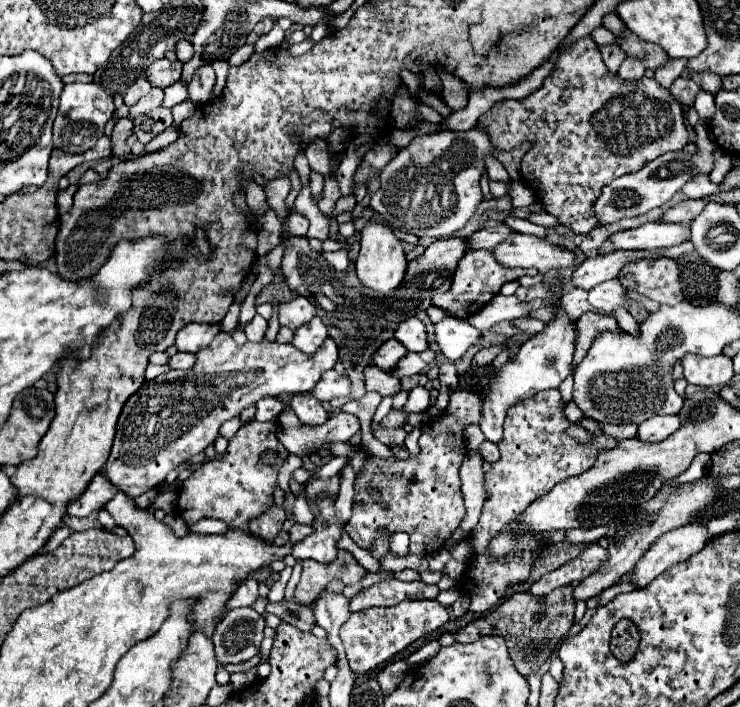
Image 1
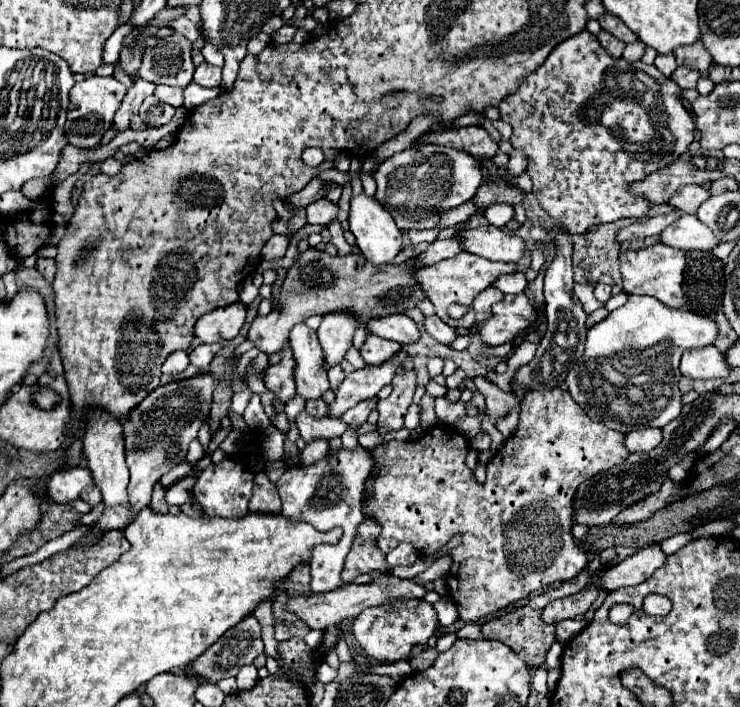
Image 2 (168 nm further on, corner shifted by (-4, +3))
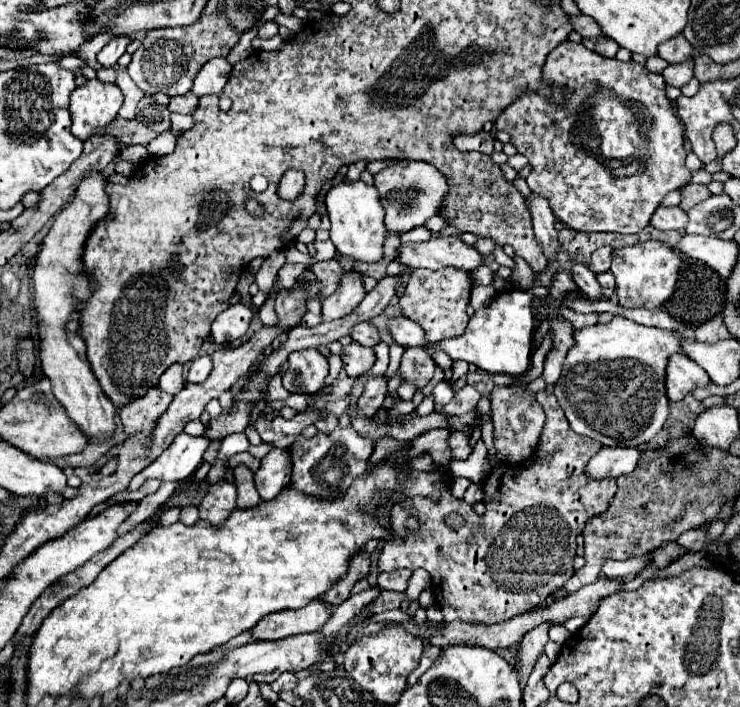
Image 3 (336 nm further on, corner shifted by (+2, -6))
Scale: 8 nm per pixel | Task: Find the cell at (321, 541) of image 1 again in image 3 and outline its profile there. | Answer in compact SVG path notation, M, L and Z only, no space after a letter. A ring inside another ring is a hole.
M335 428L333 432L317 432L313 438L299 436L293 446L289 446L289 454L293 460L293 488L309 496L333 498L341 496L355 476L367 470L373 440L359 436L353 428Z

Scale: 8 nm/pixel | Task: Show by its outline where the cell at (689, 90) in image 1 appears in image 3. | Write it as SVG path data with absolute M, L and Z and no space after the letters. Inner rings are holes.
M693 60L679 62L679 64L669 64L663 70L663 78L669 86L681 88L683 82L689 82L689 78L693 78Z

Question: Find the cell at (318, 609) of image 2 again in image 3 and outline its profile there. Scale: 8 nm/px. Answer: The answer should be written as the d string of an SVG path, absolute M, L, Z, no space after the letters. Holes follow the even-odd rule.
M311 602L301 610L287 610L285 614L271 614L253 626L251 640L281 640L301 632L315 632L327 620L331 612L323 602Z

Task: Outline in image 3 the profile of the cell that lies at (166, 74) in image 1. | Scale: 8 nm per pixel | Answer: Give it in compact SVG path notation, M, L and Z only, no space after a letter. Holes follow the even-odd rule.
M203 14L201 20L191 26L157 28L147 32L141 46L133 54L127 70L131 80L145 94L159 94L159 92L165 92L169 96L187 94L201 66L215 56L227 56L231 48L239 42L239 38L241 34L231 26L225 14Z

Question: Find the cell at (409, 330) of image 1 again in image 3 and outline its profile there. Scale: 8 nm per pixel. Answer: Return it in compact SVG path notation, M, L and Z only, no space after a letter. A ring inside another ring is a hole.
M361 322L357 326L353 326L353 330L349 332L349 336L359 342L361 346L369 346L373 348L377 342L379 342L379 332L375 326L371 326L369 322Z

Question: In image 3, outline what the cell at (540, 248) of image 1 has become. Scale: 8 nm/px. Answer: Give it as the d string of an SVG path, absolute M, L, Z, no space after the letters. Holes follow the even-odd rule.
M433 236L431 240L421 244L401 244L397 250L397 260L407 268L457 268L463 272L471 272L481 266L483 256L473 246L465 246L457 236Z

